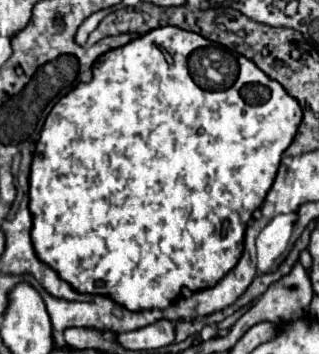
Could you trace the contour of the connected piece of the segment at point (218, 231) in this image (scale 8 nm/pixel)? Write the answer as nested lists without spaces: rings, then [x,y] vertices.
[[[178,27],[152,29],[128,45],[104,53],[92,69],[92,79],[88,83],[78,83],[50,111],[36,143],[36,155],[30,171],[28,209],[32,213],[32,243],[36,255],[78,293],[110,297],[128,311],[166,309],[182,297],[182,289],[202,291],[214,287],[238,263],[244,249],[246,225],[270,191],[280,157],[292,143],[300,123],[302,109],[298,101],[294,101],[294,97],[290,97],[278,81],[262,73],[244,55]]]

